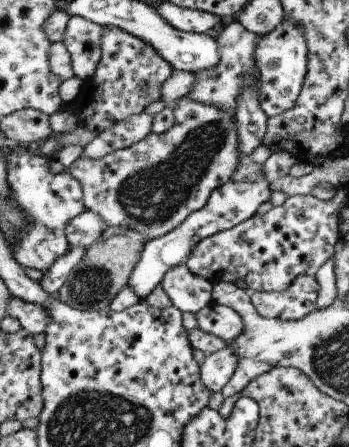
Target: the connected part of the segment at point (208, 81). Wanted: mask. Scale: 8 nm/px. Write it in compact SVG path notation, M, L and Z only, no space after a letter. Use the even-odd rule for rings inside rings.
M237 19L222 28L217 37L220 50L219 64L210 69L193 73L196 81L187 97L195 102L216 106L237 114L240 105L237 99L242 96L244 89L250 84L250 77L257 79L254 82L254 90L257 92L257 96L260 90L261 80L258 78L260 71L256 63L256 47L260 41L260 36L263 35L256 35L255 31L247 30L247 27L243 26L243 23Z

